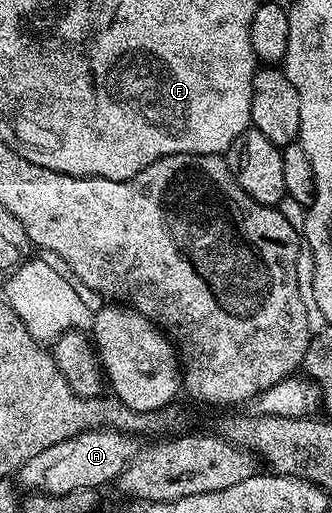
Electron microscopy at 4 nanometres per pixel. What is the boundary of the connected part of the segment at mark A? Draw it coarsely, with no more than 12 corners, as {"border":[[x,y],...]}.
{"border":[[82,431],[17,472],[31,493],[114,484],[141,448],[136,436]]}

